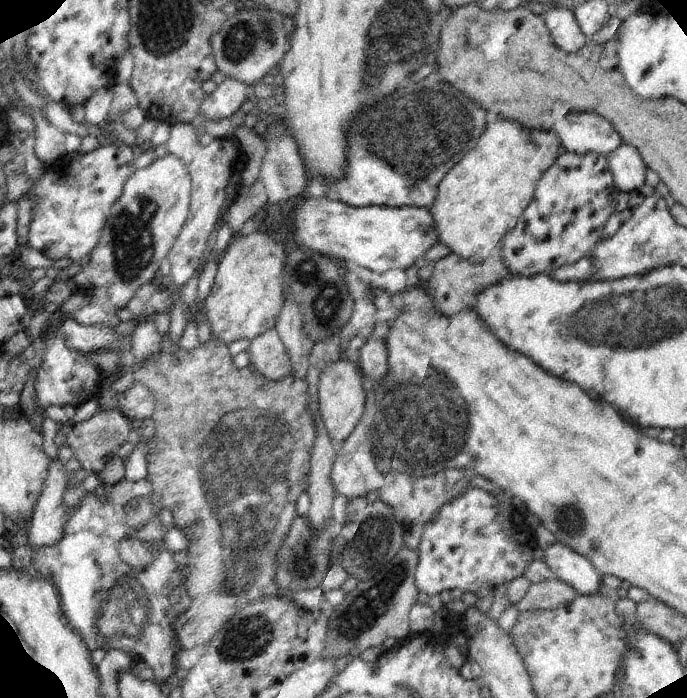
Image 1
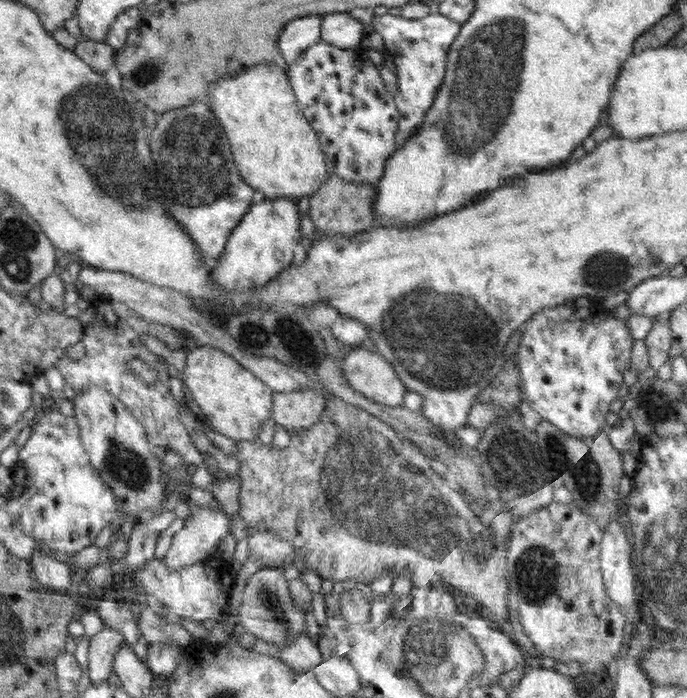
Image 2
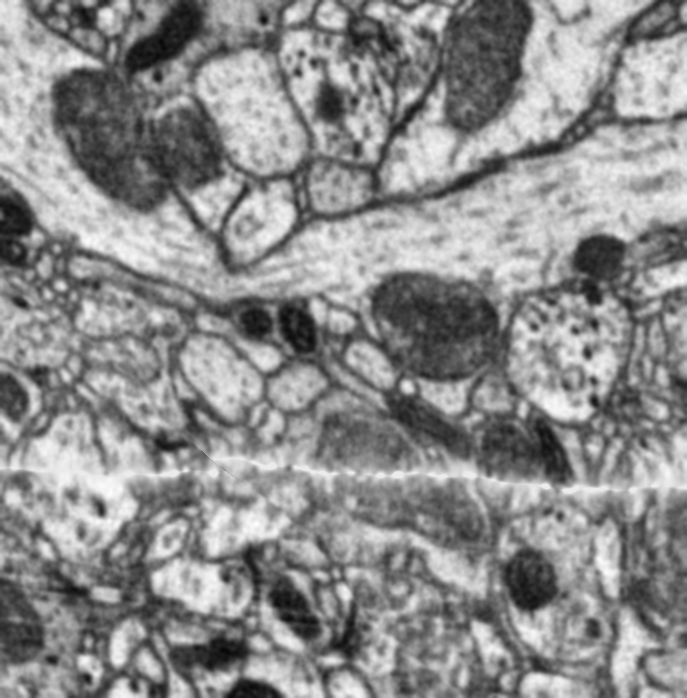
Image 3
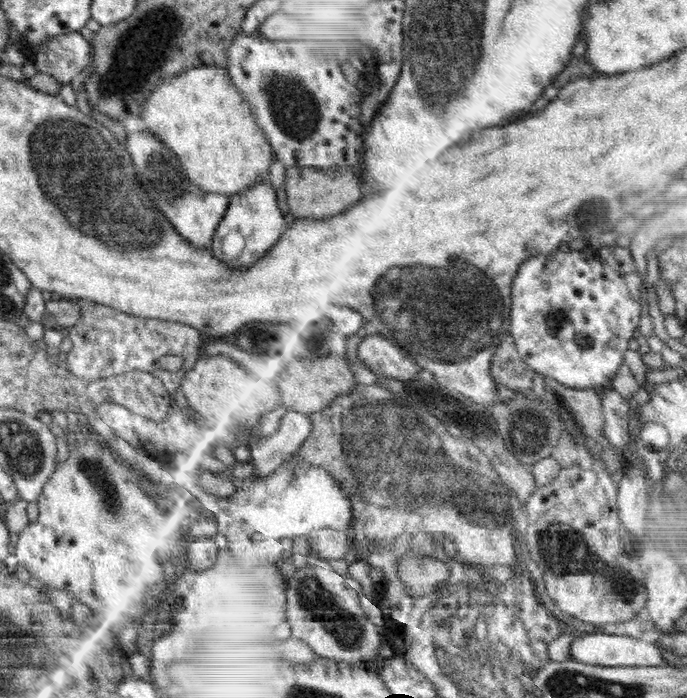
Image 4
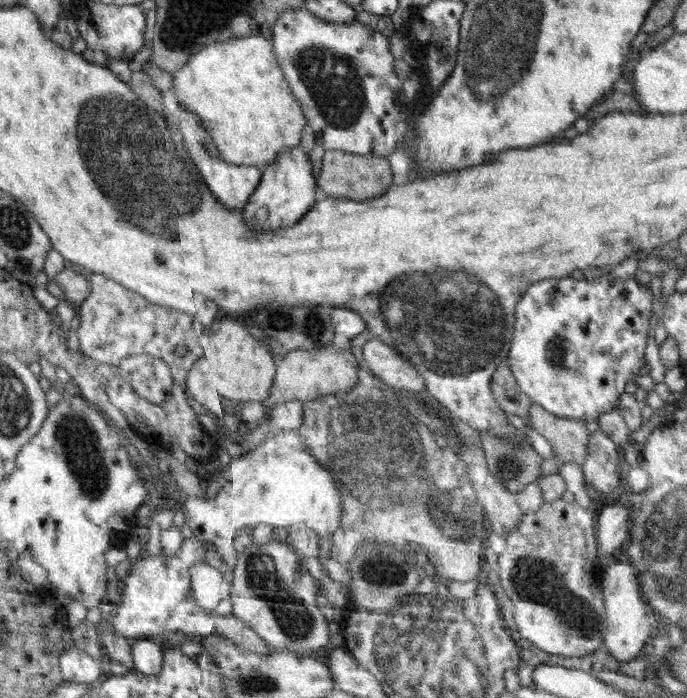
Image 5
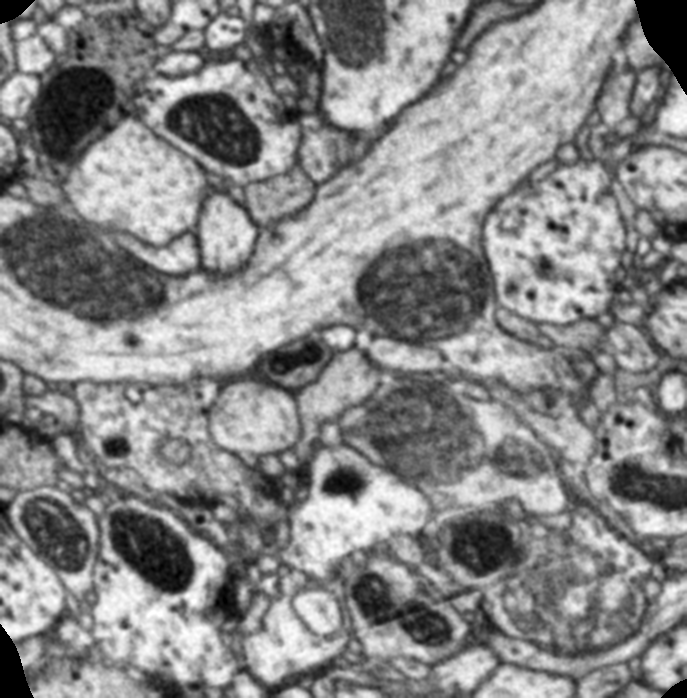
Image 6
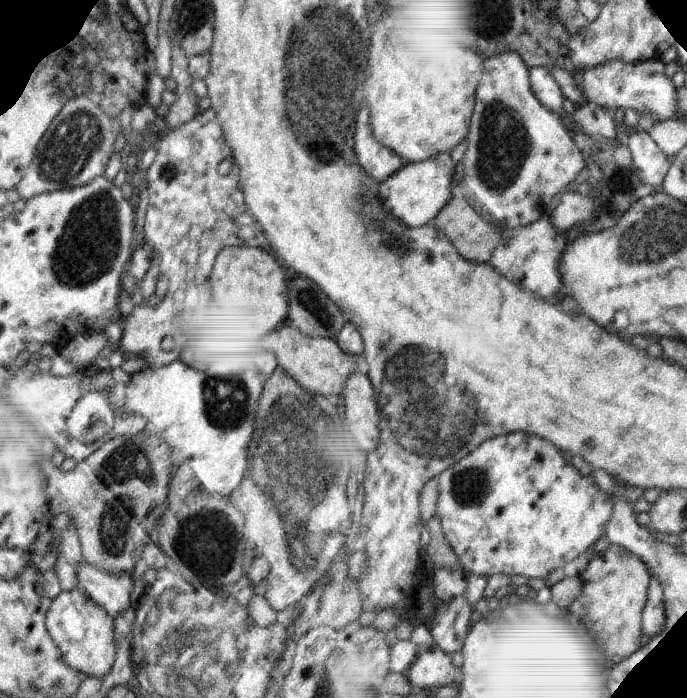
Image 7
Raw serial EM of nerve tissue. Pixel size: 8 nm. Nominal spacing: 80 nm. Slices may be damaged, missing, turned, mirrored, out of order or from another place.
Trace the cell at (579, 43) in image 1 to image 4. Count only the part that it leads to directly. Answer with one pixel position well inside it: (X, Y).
(113, 5)

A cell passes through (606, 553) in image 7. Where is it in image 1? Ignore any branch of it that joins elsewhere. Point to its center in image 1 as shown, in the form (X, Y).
(571, 654)

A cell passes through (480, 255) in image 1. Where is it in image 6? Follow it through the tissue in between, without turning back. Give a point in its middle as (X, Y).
(132, 178)

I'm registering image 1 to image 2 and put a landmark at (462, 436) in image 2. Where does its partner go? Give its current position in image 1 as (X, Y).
(342, 508)

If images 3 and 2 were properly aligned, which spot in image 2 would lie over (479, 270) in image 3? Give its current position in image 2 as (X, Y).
(484, 285)

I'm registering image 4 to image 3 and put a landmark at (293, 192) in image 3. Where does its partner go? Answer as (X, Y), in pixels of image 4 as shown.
(273, 206)

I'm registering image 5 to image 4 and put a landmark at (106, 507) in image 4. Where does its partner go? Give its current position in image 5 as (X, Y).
(84, 473)

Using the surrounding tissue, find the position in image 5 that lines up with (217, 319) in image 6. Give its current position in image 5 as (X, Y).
(243, 254)

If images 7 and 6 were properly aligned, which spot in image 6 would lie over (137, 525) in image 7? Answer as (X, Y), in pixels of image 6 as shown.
(433, 605)

